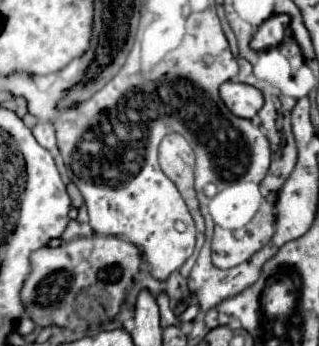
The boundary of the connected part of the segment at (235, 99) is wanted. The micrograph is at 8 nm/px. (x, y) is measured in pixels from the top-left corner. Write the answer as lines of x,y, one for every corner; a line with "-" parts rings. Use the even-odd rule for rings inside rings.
225,81
219,89
227,109
243,119
253,119
263,107
263,95
257,87
239,81

